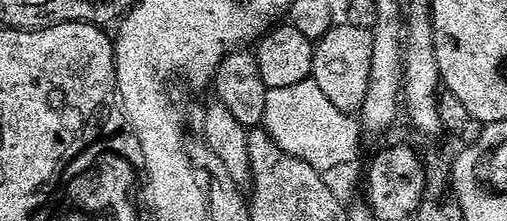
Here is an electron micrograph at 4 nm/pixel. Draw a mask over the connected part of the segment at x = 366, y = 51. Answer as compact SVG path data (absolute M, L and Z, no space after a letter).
M332 26L320 40L314 41L315 53L310 79L321 89L321 94L348 114L358 113L365 102L365 89L369 86L369 66L373 62L373 38L370 28Z

